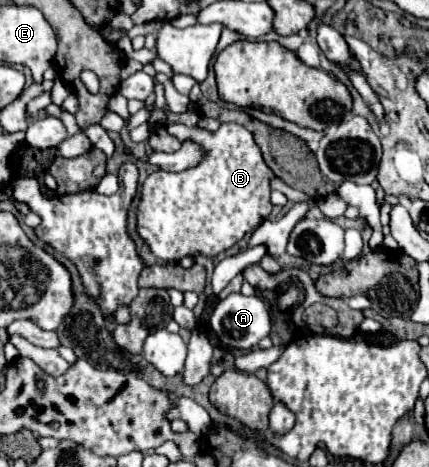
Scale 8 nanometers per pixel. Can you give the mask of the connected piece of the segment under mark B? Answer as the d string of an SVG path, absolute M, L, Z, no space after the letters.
M171 124L167 132L179 142L195 142L203 150L203 160L177 174L155 170L147 176L141 186L137 232L151 246L151 252L165 262L177 262L183 256L213 258L271 214L269 196L275 174L265 164L251 132L239 124L221 124L217 132Z

